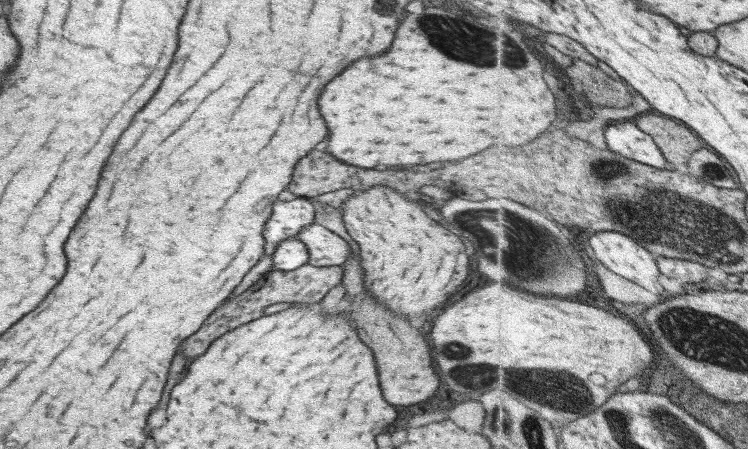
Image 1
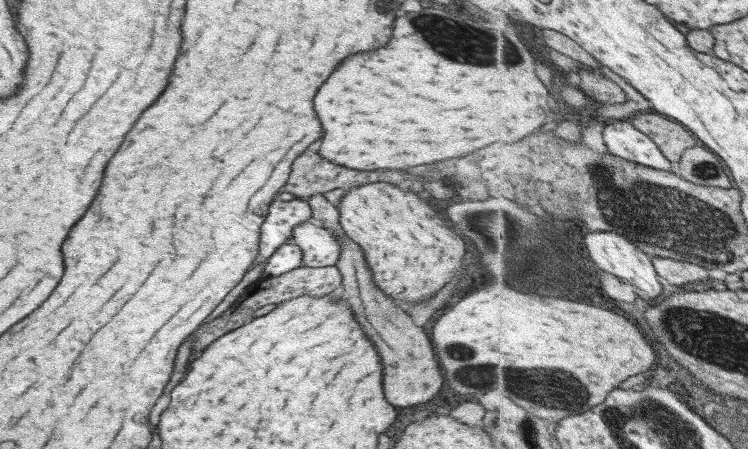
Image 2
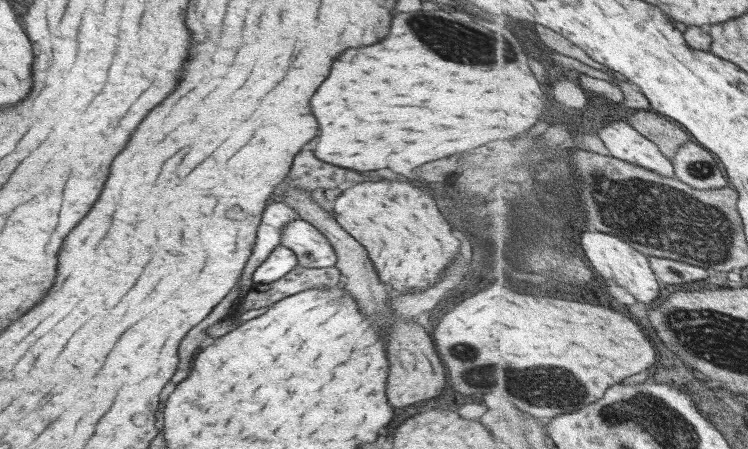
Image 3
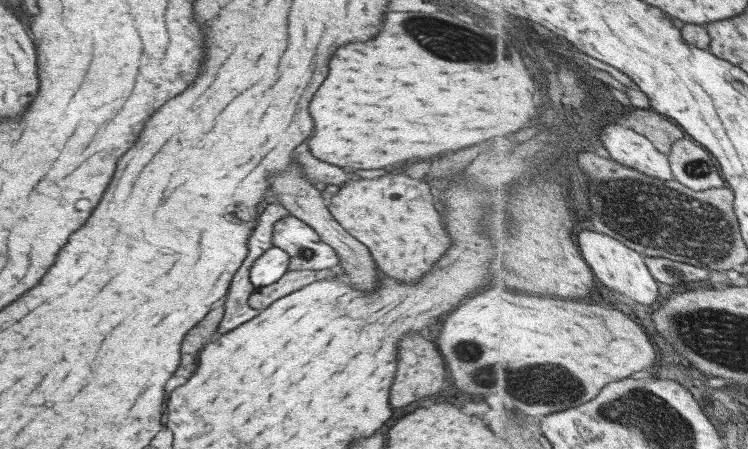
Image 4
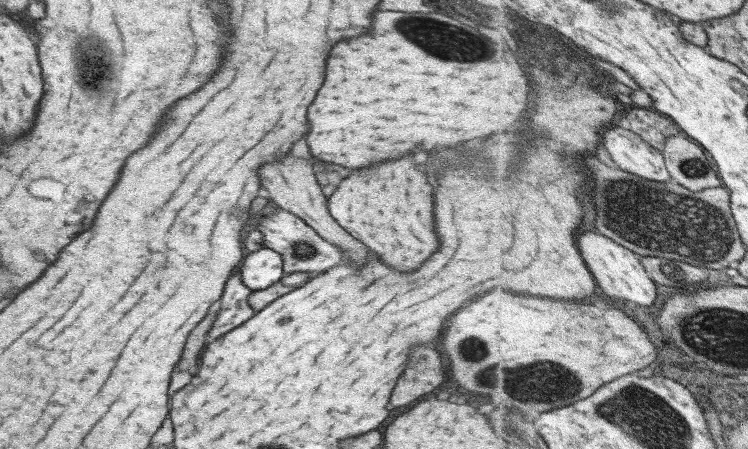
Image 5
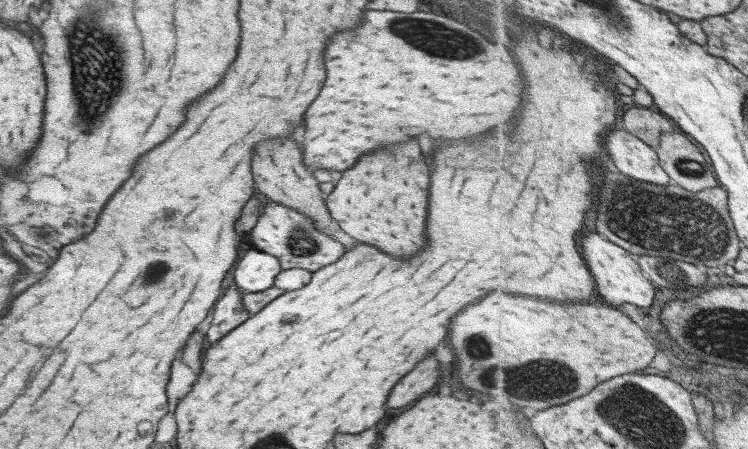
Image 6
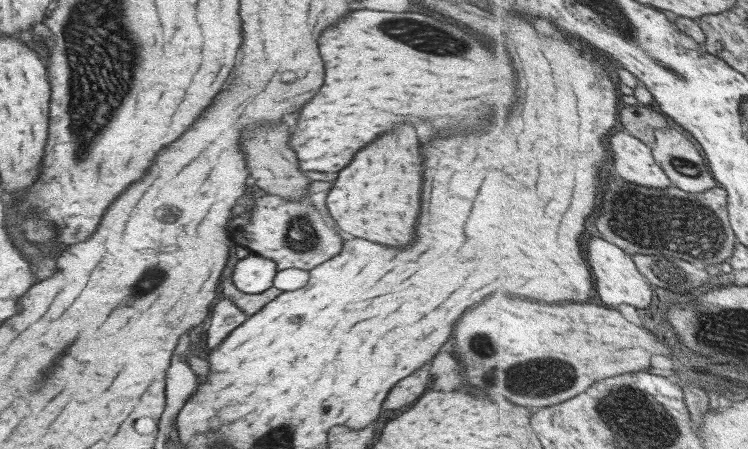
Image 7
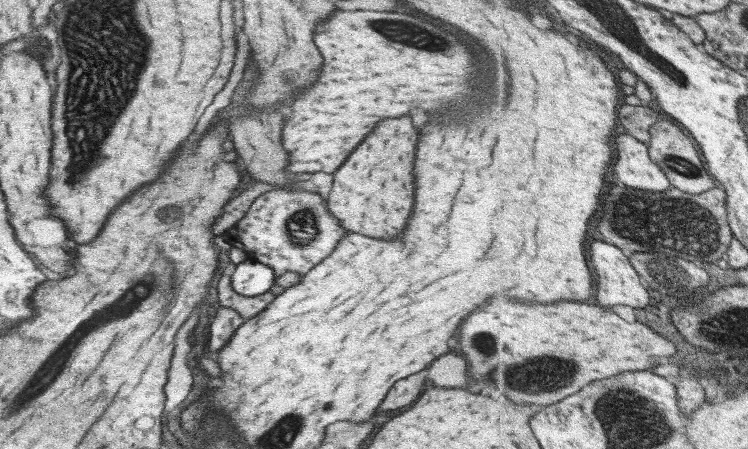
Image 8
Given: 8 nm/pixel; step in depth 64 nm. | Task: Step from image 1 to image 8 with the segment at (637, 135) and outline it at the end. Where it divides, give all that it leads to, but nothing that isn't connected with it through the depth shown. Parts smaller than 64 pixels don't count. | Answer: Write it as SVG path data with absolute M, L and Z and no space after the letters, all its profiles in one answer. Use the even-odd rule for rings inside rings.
M621 131L615 138L615 174L630 189L663 192L672 184L665 171L653 162L647 143Z

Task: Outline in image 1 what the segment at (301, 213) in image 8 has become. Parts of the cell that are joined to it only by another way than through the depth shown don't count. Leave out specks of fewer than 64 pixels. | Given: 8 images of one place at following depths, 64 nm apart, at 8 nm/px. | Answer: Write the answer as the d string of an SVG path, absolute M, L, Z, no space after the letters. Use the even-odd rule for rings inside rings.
M315 223L299 229L295 236L307 248L309 266L339 267L351 254L345 240Z

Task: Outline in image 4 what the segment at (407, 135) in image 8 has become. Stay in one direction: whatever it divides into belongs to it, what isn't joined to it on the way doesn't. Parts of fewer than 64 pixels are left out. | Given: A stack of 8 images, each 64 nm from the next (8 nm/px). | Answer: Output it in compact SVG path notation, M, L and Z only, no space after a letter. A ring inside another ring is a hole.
M391 170L378 178L350 177L339 186L337 192L326 200L329 214L355 240L367 247L369 254L379 270L401 280L413 280L423 274L447 248L449 238L443 232L439 214L433 206L433 196L429 184L417 178L409 178L405 170Z

